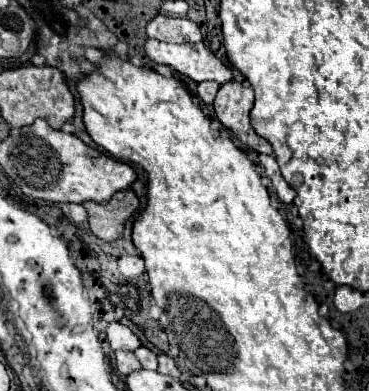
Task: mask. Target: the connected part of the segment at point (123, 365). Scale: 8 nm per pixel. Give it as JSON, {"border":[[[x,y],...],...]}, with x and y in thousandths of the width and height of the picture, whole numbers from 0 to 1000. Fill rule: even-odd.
{"border":[[[344,895],[312,900],[312,936],[317,936],[317,946],[322,946],[328,957],[350,957],[350,951],[382,941],[377,921],[366,916],[366,905],[360,905],[360,900],[344,900]]]}

